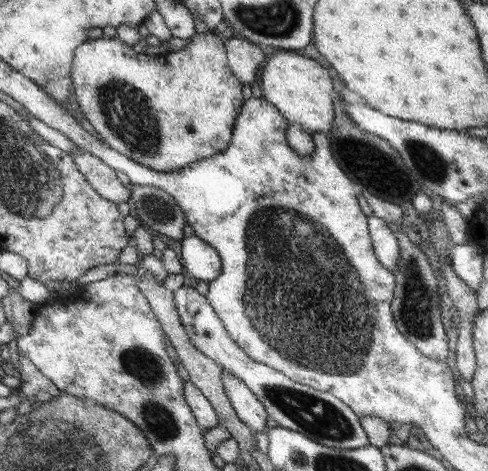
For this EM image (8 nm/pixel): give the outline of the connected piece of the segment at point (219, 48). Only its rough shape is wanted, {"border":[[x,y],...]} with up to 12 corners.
{"border":[[225,36],[166,58],[74,51],[80,110],[172,172],[224,152],[244,104]]}

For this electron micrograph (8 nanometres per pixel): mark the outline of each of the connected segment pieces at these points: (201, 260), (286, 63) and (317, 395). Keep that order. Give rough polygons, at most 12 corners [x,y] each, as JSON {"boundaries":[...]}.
{"boundaries":[[[196,235],[181,240],[185,274],[211,283],[220,255]],[[296,51],[266,58],[263,98],[290,124],[328,132],[330,72]],[[199,288],[173,295],[196,349],[246,383],[278,427],[327,448],[369,445],[332,393],[252,360]]]}

